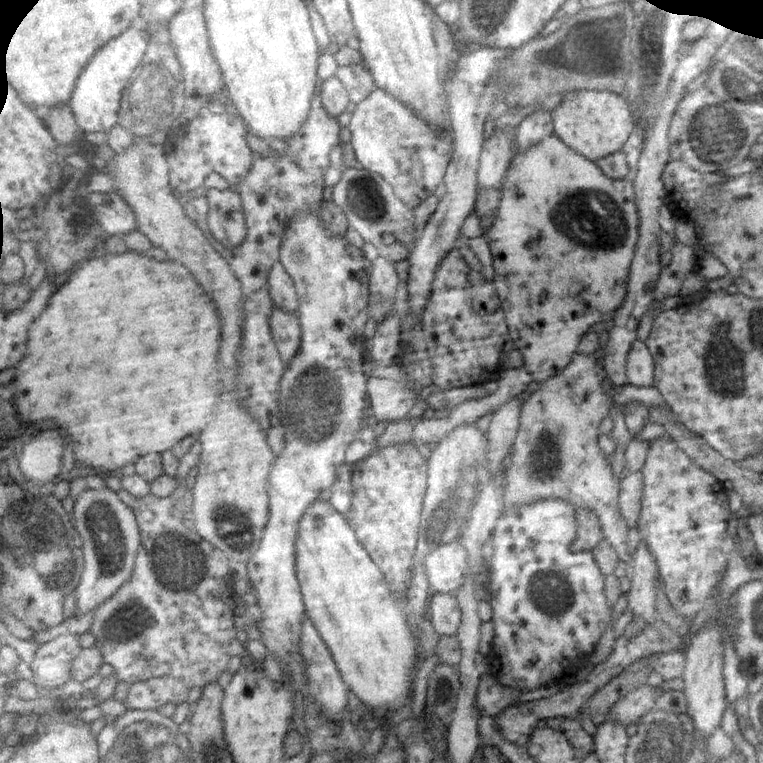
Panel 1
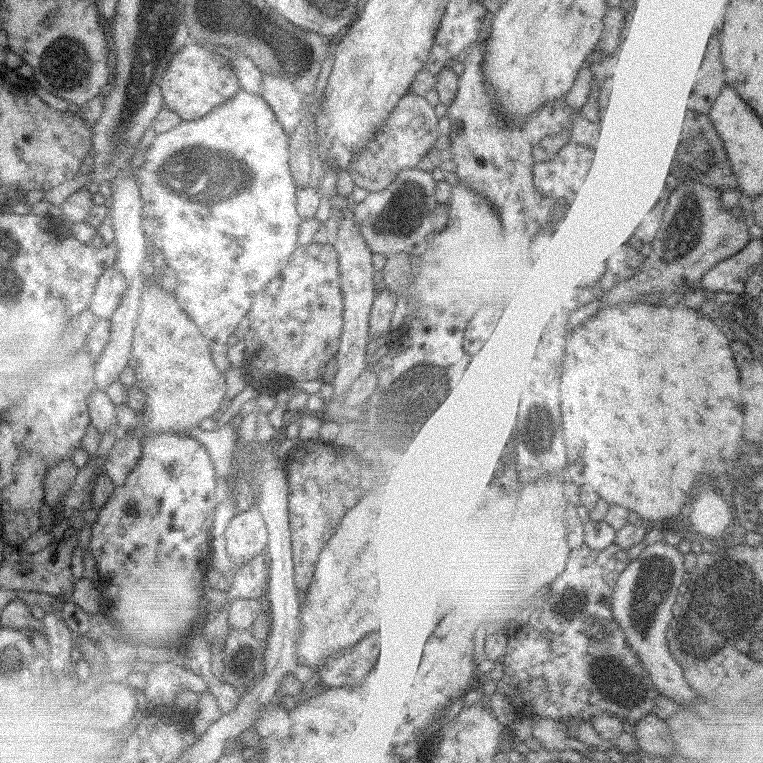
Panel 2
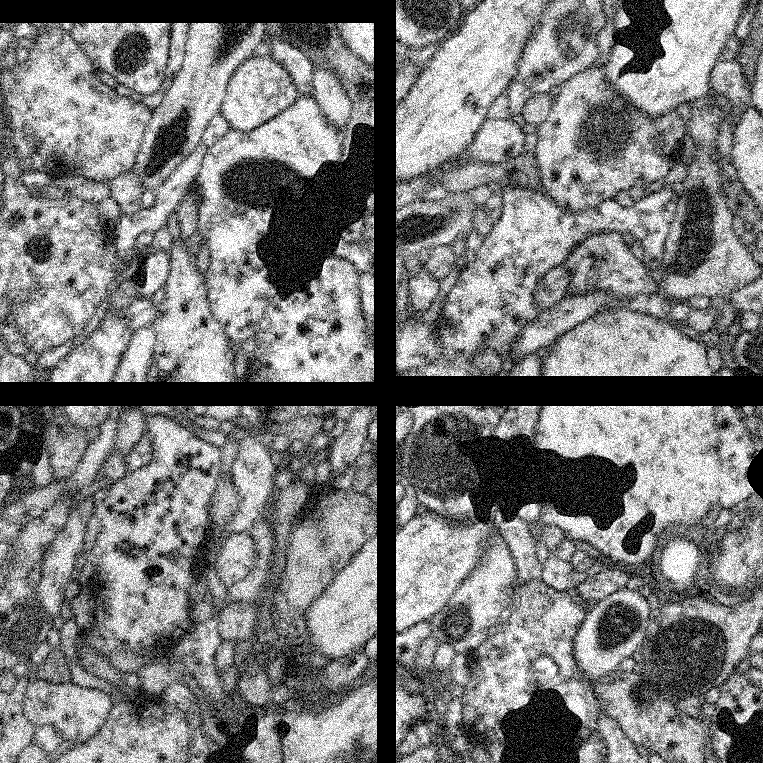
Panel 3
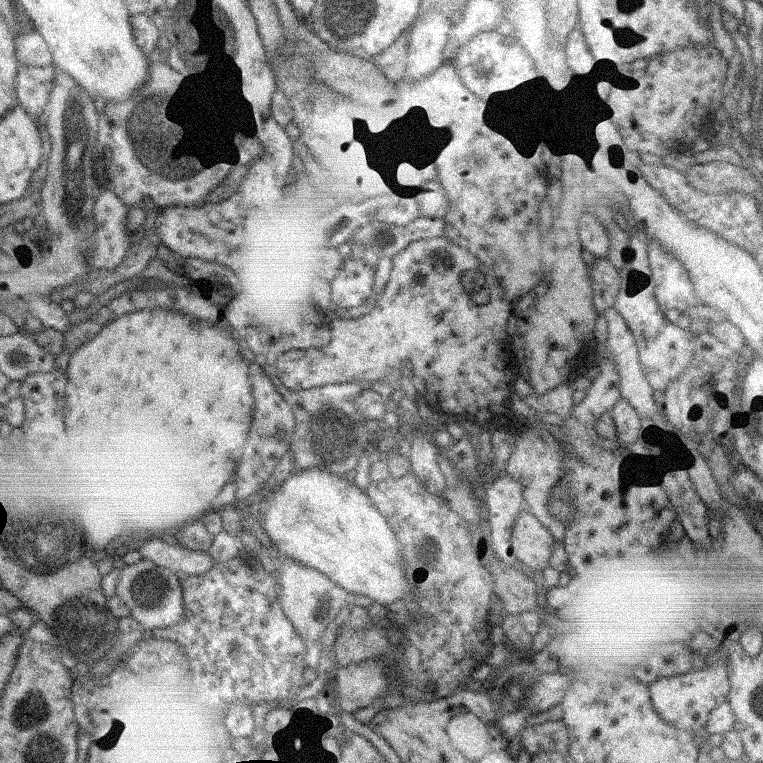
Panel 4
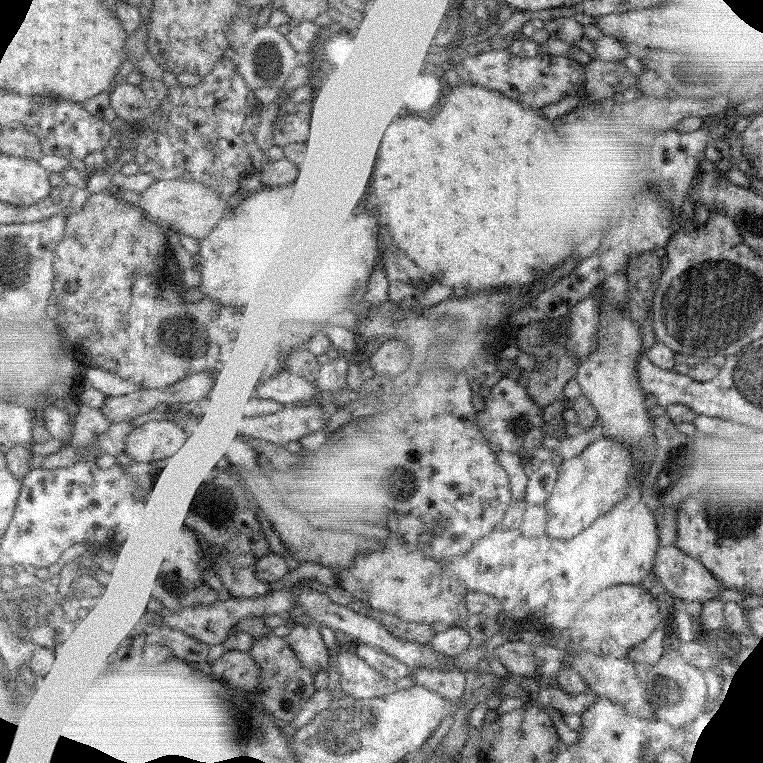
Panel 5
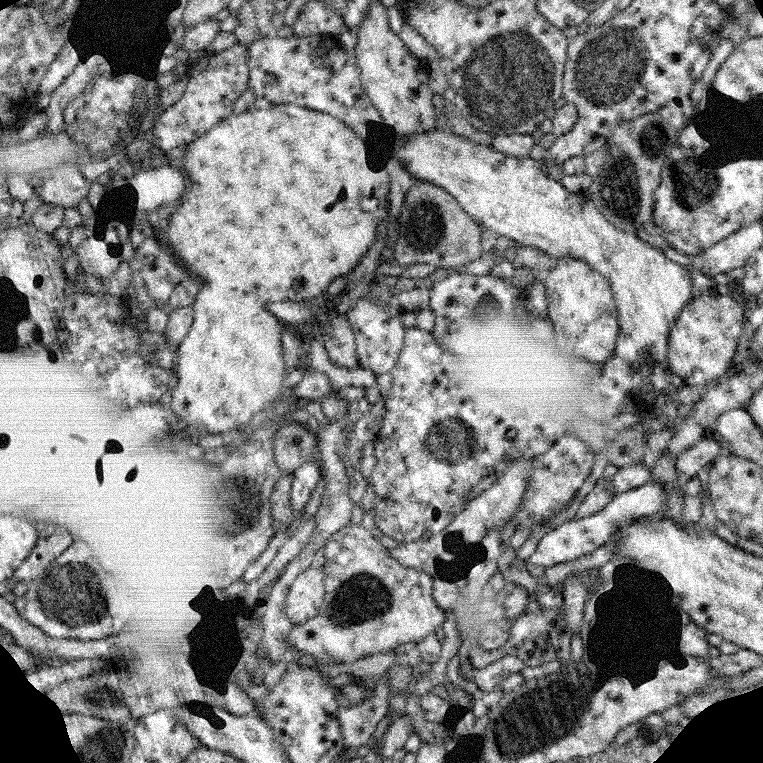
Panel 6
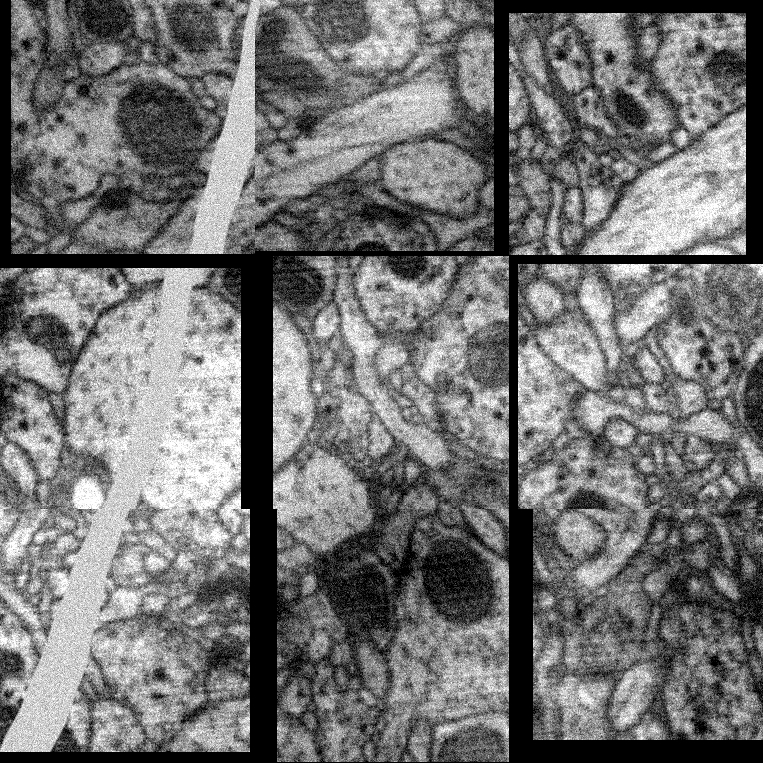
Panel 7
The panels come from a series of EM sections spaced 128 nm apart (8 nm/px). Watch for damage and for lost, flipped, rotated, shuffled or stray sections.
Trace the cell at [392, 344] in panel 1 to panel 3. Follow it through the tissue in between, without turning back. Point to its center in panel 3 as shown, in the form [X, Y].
[423, 287]

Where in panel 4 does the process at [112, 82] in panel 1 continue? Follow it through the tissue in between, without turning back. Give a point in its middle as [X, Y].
[15, 148]

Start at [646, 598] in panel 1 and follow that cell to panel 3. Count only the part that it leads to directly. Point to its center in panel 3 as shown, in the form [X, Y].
[64, 443]

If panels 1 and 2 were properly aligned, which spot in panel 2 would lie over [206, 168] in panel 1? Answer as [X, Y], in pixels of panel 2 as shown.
[566, 193]

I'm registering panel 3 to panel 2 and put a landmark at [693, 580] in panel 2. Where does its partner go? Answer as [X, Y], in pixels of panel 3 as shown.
[651, 638]

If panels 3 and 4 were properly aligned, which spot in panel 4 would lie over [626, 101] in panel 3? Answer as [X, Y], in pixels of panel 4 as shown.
[150, 107]

